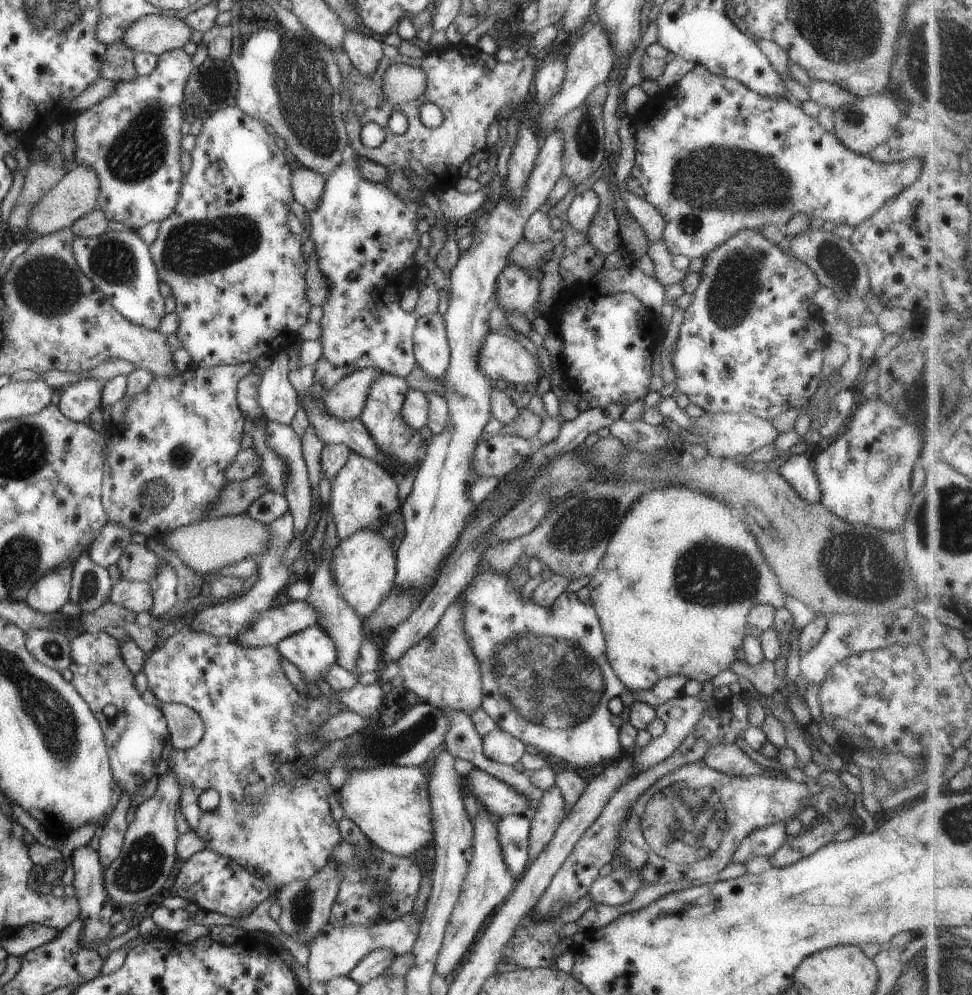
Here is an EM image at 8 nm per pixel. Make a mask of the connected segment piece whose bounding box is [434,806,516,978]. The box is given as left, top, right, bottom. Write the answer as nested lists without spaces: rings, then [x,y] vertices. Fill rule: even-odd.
[[[479,806],[479,812],[476,819],[472,822],[473,824],[473,857],[469,864],[469,871],[464,879],[463,885],[461,886],[459,901],[455,906],[455,909],[450,915],[450,920],[443,938],[442,946],[437,954],[437,961],[435,964],[434,974],[440,975],[446,978],[451,978],[458,966],[462,962],[466,962],[465,954],[470,952],[470,946],[473,947],[474,940],[478,936],[478,932],[482,930],[486,918],[489,918],[494,911],[503,904],[509,894],[513,891],[516,885],[516,880],[513,878],[511,870],[508,870],[506,866],[498,839],[497,839],[497,826],[495,825],[498,816],[493,815],[486,811],[483,806]]]

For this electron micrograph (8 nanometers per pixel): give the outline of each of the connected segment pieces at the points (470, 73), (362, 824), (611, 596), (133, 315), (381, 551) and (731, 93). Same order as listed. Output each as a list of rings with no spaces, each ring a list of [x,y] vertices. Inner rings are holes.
[[[460,44],[460,45],[450,45],[448,47],[445,47],[445,48],[439,48],[439,49],[433,49],[431,52],[428,52],[428,53],[425,53],[422,57],[419,57],[419,58],[410,58],[410,57],[407,57],[406,55],[401,55],[401,54],[397,54],[397,55],[394,55],[393,57],[386,57],[384,56],[383,59],[378,63],[378,66],[375,68],[375,71],[369,76],[369,77],[363,77],[362,74],[359,73],[359,70],[356,68],[356,67],[352,67],[351,68],[351,72],[350,72],[350,76],[348,76],[348,82],[347,82],[347,86],[348,86],[348,90],[350,91],[350,100],[351,100],[351,105],[349,107],[349,109],[347,110],[347,117],[346,117],[346,120],[345,120],[345,123],[346,123],[346,126],[347,126],[347,133],[349,134],[349,150],[351,150],[350,152],[354,152],[358,157],[363,157],[364,159],[368,159],[369,161],[374,161],[377,165],[380,165],[380,166],[385,166],[387,168],[387,173],[388,173],[388,176],[385,178],[385,181],[383,182],[390,190],[391,192],[394,192],[394,194],[397,194],[399,197],[402,197],[403,199],[405,199],[405,201],[416,201],[417,199],[420,199],[422,196],[424,196],[426,194],[426,192],[422,192],[418,187],[415,187],[410,181],[409,181],[409,175],[412,174],[412,175],[416,175],[416,176],[419,176],[419,178],[425,183],[425,186],[430,190],[432,191],[434,194],[436,193],[441,193],[442,191],[444,191],[446,189],[446,187],[450,187],[450,186],[454,186],[454,184],[456,184],[460,179],[461,179],[461,176],[460,176],[460,166],[462,166],[462,164],[464,164],[464,162],[466,162],[466,159],[469,158],[470,156],[472,156],[472,154],[474,154],[475,152],[480,152],[481,150],[485,150],[486,148],[488,148],[488,145],[486,144],[486,133],[488,132],[488,128],[489,126],[497,121],[500,120],[500,118],[502,117],[505,117],[505,115],[508,115],[510,116],[511,115],[511,111],[510,110],[504,110],[505,107],[508,107],[508,106],[512,106],[512,112],[513,111],[516,111],[518,109],[518,107],[520,105],[522,105],[524,103],[524,100],[526,99],[526,96],[528,94],[528,90],[530,90],[530,84],[532,84],[532,80],[535,79],[535,74],[537,73],[537,70],[538,70],[538,67],[539,67],[539,62],[540,62],[540,56],[532,56],[531,54],[527,55],[525,58],[523,59],[516,59],[514,61],[510,61],[510,62],[507,62],[507,63],[501,63],[498,61],[498,59],[496,58],[496,56],[487,56],[484,52],[480,51],[479,49],[477,49],[477,47],[470,47],[468,45],[465,45],[465,44]],[[394,63],[404,63],[404,64],[407,64],[407,65],[410,65],[410,66],[413,66],[413,67],[418,67],[418,68],[421,68],[425,73],[426,73],[426,88],[425,88],[425,91],[422,93],[422,96],[419,96],[417,99],[414,99],[414,100],[411,100],[410,102],[407,102],[407,103],[402,103],[401,105],[393,105],[392,103],[389,103],[384,97],[383,97],[383,92],[382,92],[382,89],[381,89],[381,84],[382,84],[382,79],[383,79],[383,76],[384,76],[384,73],[385,73],[385,70],[390,66],[390,65],[393,65]],[[427,102],[431,102],[432,104],[436,104],[436,106],[438,106],[440,109],[441,109],[441,112],[443,113],[443,117],[444,117],[444,121],[443,121],[443,124],[437,128],[437,129],[431,129],[431,128],[428,128],[426,127],[423,123],[422,123],[422,120],[420,119],[420,106],[422,106],[422,104],[426,104]],[[354,104],[362,104],[363,107],[364,107],[364,112],[361,116],[356,116],[354,115],[354,110],[351,109],[351,106],[354,105]],[[396,110],[398,112],[402,112],[402,114],[404,114],[404,116],[406,116],[407,118],[407,121],[408,121],[408,128],[406,130],[406,132],[404,132],[404,134],[396,134],[396,133],[393,133],[389,128],[388,128],[388,119],[390,118],[390,115],[392,114],[392,112],[396,112]],[[368,122],[376,122],[376,124],[380,124],[380,126],[382,126],[382,128],[385,130],[385,140],[384,142],[382,142],[382,144],[380,144],[380,146],[376,147],[376,148],[370,148],[370,147],[366,147],[363,143],[361,143],[360,141],[360,131],[361,131],[361,128],[368,124]]]
[[[380,765],[369,769],[355,770],[346,777],[337,795],[345,810],[345,816],[358,825],[370,842],[383,851],[400,856],[410,855],[413,858],[416,850],[428,846],[431,840],[433,846],[435,844],[431,798],[428,798],[427,786],[429,783],[426,782],[426,777],[425,771],[419,765]]]
[[[656,487],[654,490],[641,494],[635,504],[628,507],[616,530],[609,538],[607,549],[601,558],[597,571],[591,576],[586,586],[589,590],[590,600],[594,605],[601,629],[605,638],[607,658],[610,668],[630,691],[651,689],[660,679],[672,675],[684,675],[688,679],[706,682],[712,680],[718,672],[731,670],[732,662],[736,660],[736,650],[742,646],[742,640],[747,635],[745,626],[747,616],[753,606],[757,604],[771,604],[779,609],[786,604],[785,597],[777,585],[774,573],[765,561],[761,548],[754,535],[747,529],[745,522],[728,505],[688,487]]]
[[[108,229],[92,238],[75,237],[72,252],[80,270],[94,283],[114,309],[131,323],[157,331],[164,311],[160,295],[160,277],[156,270],[149,245],[134,229]]]
[[[360,529],[342,539],[331,558],[332,578],[340,596],[354,609],[360,618],[369,617],[387,594],[395,588],[397,564],[390,538],[370,529]]]
[[[696,64],[680,81],[666,92],[651,97],[647,105],[633,117],[633,126],[635,127],[635,161],[630,169],[630,174],[625,180],[625,188],[637,197],[643,198],[649,202],[654,210],[665,220],[665,229],[663,230],[663,241],[672,255],[682,254],[690,260],[694,258],[705,258],[705,256],[714,250],[718,245],[726,242],[733,234],[739,230],[757,230],[760,231],[765,224],[774,224],[782,226],[796,214],[796,212],[805,212],[811,215],[811,220],[822,218],[836,224],[848,224],[855,227],[865,218],[871,217],[877,210],[880,210],[884,203],[900,194],[905,188],[916,182],[920,176],[923,164],[928,158],[913,158],[899,163],[884,164],[872,160],[868,155],[859,155],[845,147],[836,138],[834,133],[828,133],[818,121],[812,120],[802,112],[801,103],[792,96],[784,98],[769,97],[758,94],[749,89],[745,84],[736,79],[726,78],[708,70],[706,66]]]

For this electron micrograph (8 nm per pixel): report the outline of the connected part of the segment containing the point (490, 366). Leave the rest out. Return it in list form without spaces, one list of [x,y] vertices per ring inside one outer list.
[[[491,331],[480,345],[477,361],[482,374],[492,380],[515,384],[540,381],[536,360],[522,343]]]

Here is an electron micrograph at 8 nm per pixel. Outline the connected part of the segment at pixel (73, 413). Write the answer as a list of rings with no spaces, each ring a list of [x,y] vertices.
[[[82,379],[71,384],[61,396],[58,408],[74,422],[89,418],[94,408],[101,407],[103,383],[96,379]]]

